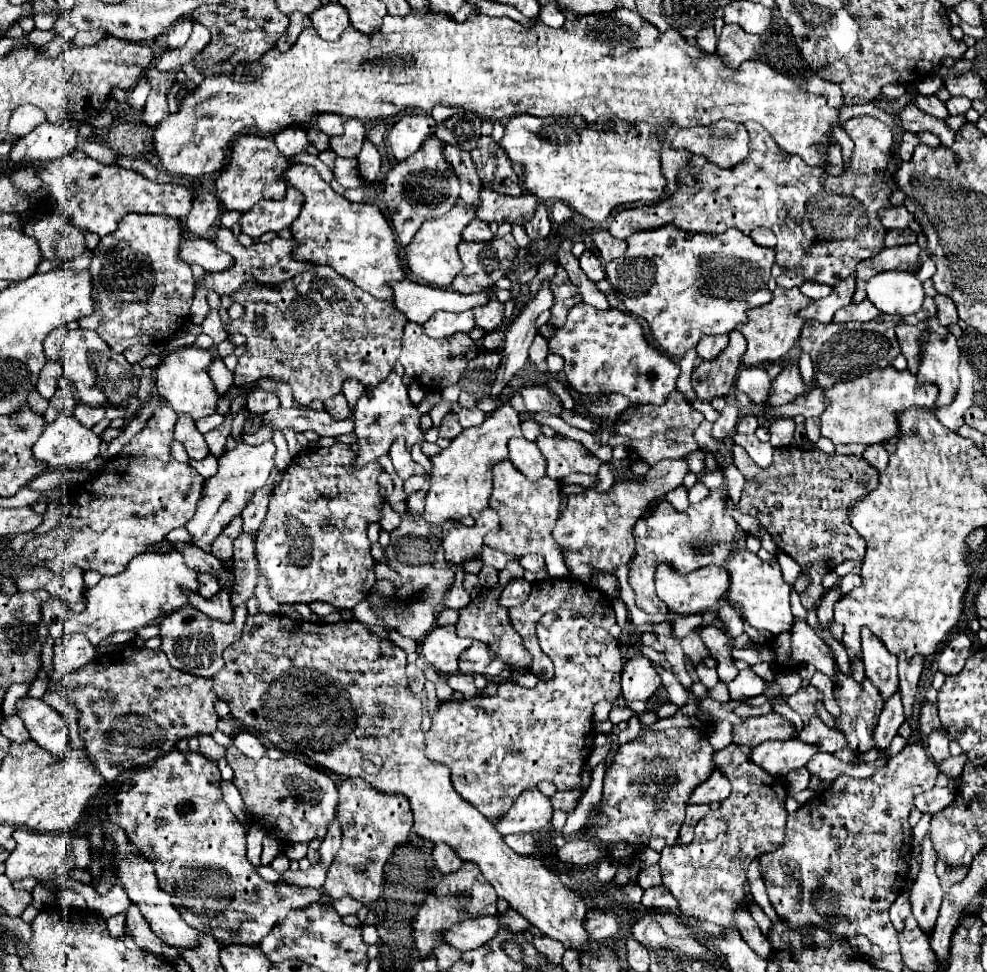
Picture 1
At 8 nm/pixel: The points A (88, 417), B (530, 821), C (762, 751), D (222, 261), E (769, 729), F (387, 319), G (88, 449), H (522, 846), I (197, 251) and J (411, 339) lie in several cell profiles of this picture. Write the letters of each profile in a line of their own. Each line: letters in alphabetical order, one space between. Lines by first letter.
A
B
C
D I
E
F
G
H
J

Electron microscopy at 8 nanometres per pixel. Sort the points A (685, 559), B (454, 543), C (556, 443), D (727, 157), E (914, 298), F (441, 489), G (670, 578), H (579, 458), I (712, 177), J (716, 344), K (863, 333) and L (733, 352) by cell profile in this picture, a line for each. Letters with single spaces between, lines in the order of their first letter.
A
B
C H
D
E
F
G
I
J
K
L

